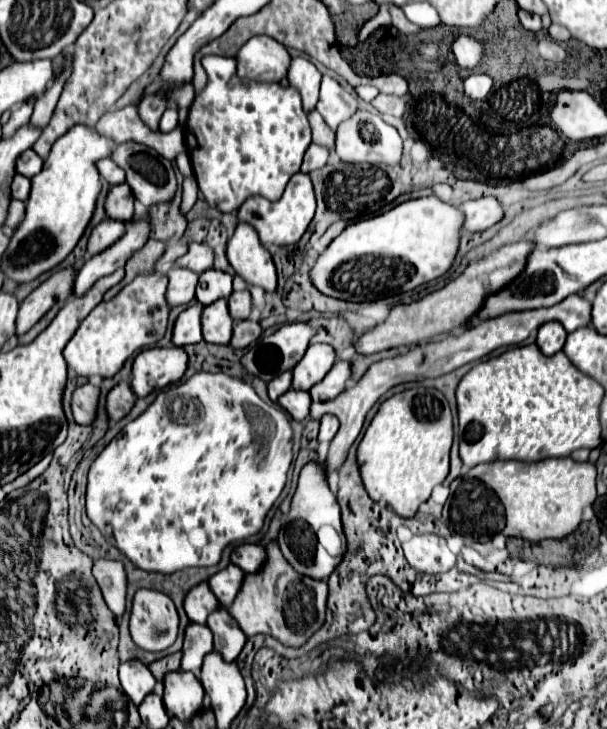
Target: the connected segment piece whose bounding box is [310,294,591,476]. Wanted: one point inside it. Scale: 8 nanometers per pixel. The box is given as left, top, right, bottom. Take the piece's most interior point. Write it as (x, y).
(434, 359)

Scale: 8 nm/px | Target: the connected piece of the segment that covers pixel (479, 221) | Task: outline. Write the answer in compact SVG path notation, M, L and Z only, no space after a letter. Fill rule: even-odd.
M479 198L465 202L459 206L459 210L465 214L461 228L463 232L481 232L503 218L503 210L495 198Z

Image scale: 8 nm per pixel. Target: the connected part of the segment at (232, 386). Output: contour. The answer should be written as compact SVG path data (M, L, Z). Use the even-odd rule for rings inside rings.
M197 372L187 382L167 388L165 392L157 394L153 404L135 420L131 420L123 428L123 438L111 440L105 450L97 456L89 470L89 484L86 487L86 512L89 520L103 532L103 536L123 552L135 568L145 572L161 572L161 574L175 574L183 568L199 568L199 566L217 566L221 562L223 550L233 542L243 542L249 536L261 532L267 512L273 508L277 498L281 496L287 484L287 472L293 464L293 428L287 414L275 406L265 404L257 392L243 380L227 376L227 374L211 374L211 372ZM249 414L255 414L255 428L249 420ZM111 526L111 534L105 530Z

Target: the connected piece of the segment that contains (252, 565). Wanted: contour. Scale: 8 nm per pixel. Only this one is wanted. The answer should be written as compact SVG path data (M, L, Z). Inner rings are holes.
M241 544L233 550L231 562L239 566L245 574L259 572L259 568L263 568L263 564L267 562L267 552L263 546L257 544Z

